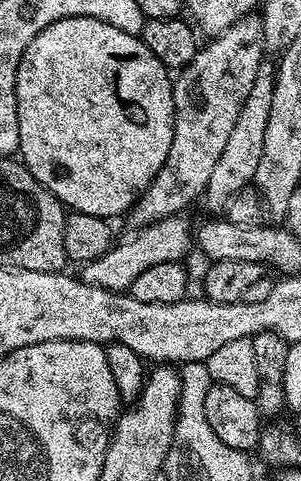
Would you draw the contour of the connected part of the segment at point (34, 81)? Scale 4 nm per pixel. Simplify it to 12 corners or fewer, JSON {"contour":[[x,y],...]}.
{"contour":[[67,18],[17,70],[19,159],[124,216],[167,161],[173,79]]}

